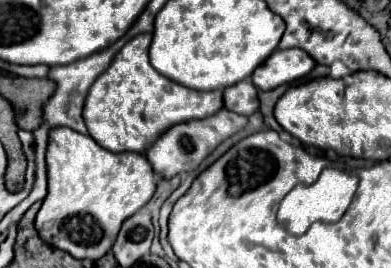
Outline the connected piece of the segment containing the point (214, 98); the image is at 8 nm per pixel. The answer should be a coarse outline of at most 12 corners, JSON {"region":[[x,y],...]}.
{"region":[[152,34],[128,40],[94,80],[88,134],[146,152],[170,126],[212,116],[222,90],[156,72]]}

